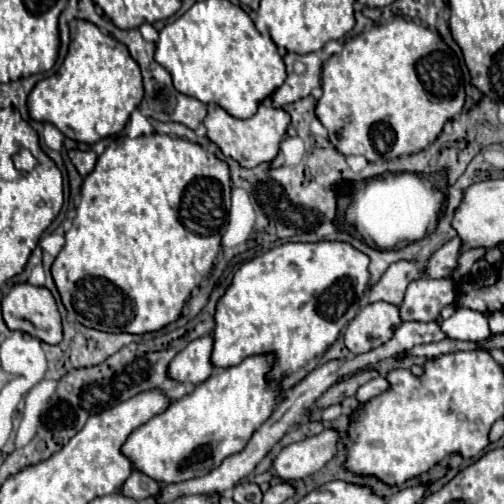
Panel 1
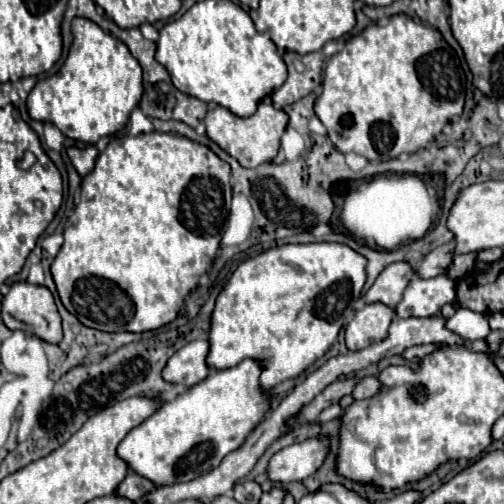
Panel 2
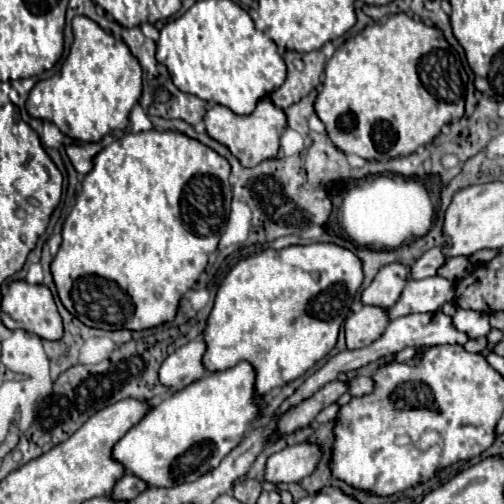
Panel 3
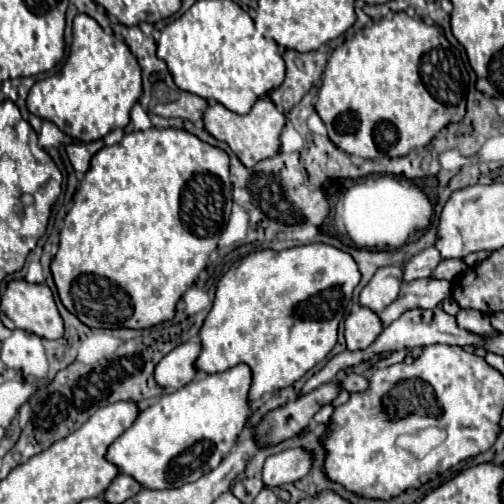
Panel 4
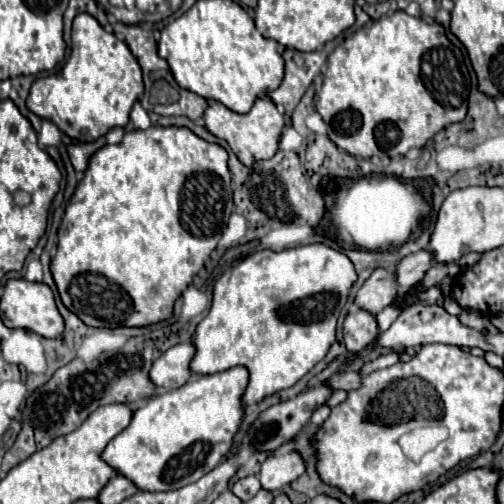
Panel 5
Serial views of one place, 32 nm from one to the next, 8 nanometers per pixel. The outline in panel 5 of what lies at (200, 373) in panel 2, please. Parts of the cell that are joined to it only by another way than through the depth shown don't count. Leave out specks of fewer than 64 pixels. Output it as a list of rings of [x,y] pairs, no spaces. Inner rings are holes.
[[[176,344],[166,350],[148,372],[152,384],[164,390],[180,388],[180,384],[192,376],[192,372],[188,372],[188,360],[192,360],[192,352],[192,344]]]

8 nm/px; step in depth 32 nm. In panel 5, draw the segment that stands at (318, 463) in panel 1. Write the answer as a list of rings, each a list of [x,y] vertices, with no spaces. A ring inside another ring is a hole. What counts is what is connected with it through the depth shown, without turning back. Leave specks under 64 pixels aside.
[[[288,452],[282,456],[268,456],[260,466],[260,484],[264,490],[280,490],[298,476],[304,474],[304,462],[298,452]]]

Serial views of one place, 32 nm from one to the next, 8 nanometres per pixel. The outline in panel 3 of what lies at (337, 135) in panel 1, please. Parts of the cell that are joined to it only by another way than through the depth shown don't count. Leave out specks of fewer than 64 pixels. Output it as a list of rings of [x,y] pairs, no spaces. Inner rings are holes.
[[[400,12],[400,14],[390,16],[384,24],[366,26],[360,34],[356,34],[350,40],[346,40],[334,52],[334,56],[326,62],[322,90],[320,90],[318,98],[316,98],[314,108],[316,108],[318,118],[324,122],[326,130],[328,130],[328,136],[336,144],[336,148],[340,148],[346,154],[362,156],[366,160],[388,160],[388,158],[396,158],[396,156],[402,156],[402,154],[412,154],[416,148],[426,146],[428,142],[432,142],[440,134],[440,130],[442,130],[444,124],[450,124],[454,118],[460,120],[464,116],[464,96],[466,96],[466,86],[464,84],[466,84],[466,68],[464,68],[464,62],[462,62],[460,54],[446,42],[442,30],[436,30],[436,26],[428,26],[428,24],[424,24],[420,20],[414,20],[408,14]]]

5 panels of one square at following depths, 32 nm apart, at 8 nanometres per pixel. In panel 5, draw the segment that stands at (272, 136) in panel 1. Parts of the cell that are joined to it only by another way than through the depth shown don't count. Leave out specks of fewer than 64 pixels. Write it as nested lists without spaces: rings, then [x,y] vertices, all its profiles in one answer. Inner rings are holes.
[[[260,98],[260,100],[256,100],[256,104],[252,106],[252,110],[248,114],[232,112],[222,102],[210,102],[210,106],[204,112],[204,122],[206,122],[206,128],[214,136],[218,136],[230,144],[232,152],[238,156],[238,160],[244,166],[252,166],[256,160],[266,160],[276,154],[278,138],[286,124],[286,118],[284,118],[284,114],[278,112],[276,104],[270,98]]]

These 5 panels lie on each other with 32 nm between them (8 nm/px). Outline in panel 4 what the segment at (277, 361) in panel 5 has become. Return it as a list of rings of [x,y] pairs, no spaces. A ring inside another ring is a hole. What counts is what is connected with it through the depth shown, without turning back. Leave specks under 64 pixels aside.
[[[328,244],[294,246],[280,252],[260,250],[242,258],[216,284],[212,310],[204,318],[202,328],[198,332],[200,354],[196,358],[194,368],[198,372],[214,374],[220,370],[228,370],[236,364],[248,364],[252,370],[248,402],[260,400],[268,392],[292,386],[310,368],[324,360],[336,344],[338,322],[344,316],[352,290],[358,282],[360,272],[352,256]]]

